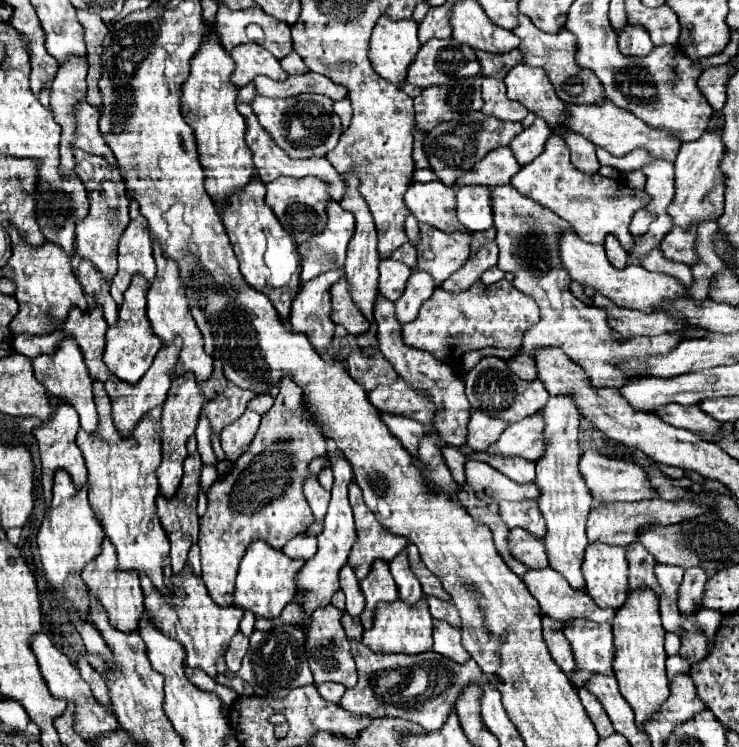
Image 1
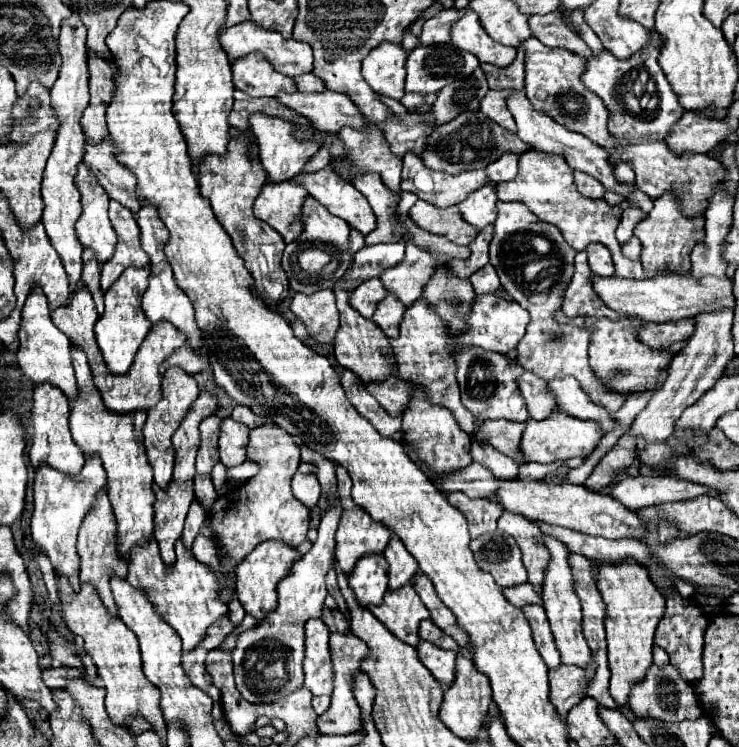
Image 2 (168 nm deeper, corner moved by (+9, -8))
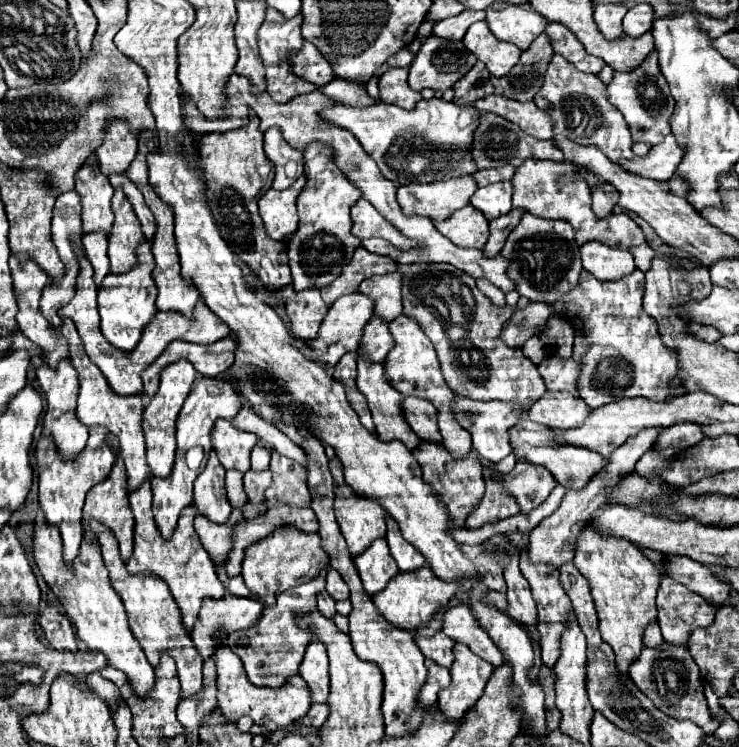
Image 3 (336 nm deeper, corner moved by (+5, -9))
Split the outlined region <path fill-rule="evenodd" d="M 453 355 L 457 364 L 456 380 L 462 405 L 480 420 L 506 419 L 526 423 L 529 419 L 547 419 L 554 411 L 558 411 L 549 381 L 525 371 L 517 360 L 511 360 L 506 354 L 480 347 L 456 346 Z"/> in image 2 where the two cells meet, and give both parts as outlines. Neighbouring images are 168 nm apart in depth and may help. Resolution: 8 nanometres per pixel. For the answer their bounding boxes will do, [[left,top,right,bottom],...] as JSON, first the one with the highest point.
[[453,346,529,422],[519,371,558,420]]

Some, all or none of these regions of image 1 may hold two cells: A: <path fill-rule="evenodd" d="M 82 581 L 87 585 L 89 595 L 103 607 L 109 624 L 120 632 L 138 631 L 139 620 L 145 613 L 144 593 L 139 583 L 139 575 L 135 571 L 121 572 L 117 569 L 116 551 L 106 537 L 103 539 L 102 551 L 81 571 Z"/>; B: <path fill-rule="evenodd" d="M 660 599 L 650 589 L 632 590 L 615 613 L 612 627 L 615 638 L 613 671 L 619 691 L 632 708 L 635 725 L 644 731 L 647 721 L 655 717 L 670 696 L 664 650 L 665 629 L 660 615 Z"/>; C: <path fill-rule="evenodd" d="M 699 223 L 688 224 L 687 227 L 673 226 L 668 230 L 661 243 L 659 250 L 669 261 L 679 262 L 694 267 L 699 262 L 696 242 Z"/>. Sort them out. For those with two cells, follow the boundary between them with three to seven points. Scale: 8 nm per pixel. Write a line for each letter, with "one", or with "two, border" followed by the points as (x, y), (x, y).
A: one
B: one
C: one

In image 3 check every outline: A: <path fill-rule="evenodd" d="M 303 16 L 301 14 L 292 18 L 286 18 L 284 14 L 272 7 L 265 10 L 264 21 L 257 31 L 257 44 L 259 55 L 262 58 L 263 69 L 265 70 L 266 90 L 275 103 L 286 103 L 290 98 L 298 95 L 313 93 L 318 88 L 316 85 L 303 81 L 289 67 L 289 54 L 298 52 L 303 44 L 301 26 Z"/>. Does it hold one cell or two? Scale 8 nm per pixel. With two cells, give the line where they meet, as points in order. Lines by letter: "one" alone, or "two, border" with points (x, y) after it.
A: one

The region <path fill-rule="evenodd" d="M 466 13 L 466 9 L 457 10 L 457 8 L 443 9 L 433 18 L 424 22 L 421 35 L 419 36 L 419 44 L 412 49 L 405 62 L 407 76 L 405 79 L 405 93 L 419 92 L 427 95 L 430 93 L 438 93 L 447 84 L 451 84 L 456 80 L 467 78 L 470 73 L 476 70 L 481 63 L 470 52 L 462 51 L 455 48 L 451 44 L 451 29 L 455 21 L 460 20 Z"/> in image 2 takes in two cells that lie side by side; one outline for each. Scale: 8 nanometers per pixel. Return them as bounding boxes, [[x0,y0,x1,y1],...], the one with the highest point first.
[[419,8,466,45],[405,43,481,95]]

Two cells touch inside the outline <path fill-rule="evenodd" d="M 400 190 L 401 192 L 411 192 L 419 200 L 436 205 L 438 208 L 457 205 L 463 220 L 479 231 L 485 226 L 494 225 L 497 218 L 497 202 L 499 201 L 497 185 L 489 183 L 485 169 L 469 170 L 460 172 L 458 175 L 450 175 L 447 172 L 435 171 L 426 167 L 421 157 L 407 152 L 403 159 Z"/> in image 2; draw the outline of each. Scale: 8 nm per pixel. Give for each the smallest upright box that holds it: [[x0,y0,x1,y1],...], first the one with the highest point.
[[401,152,488,208],[457,184,497,231]]

